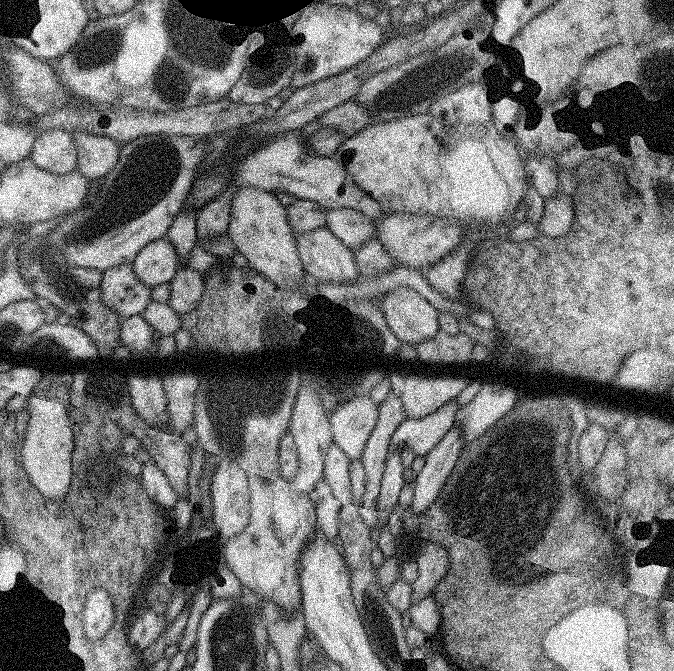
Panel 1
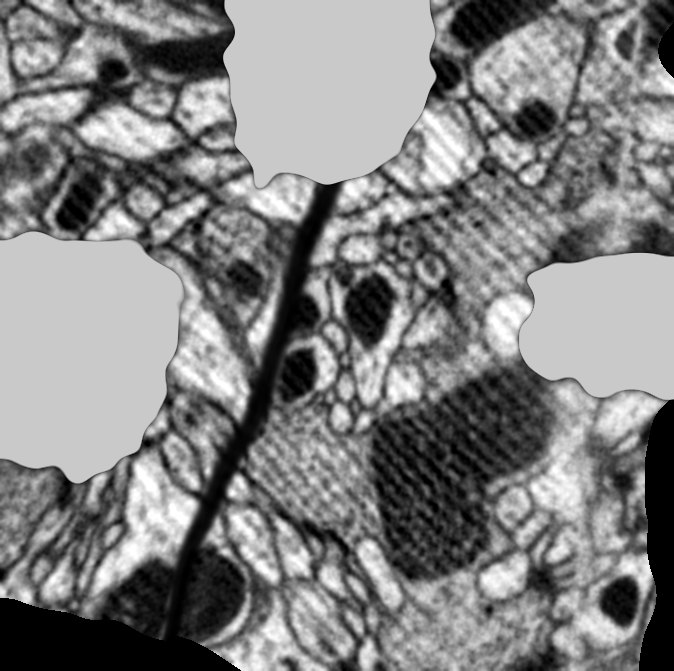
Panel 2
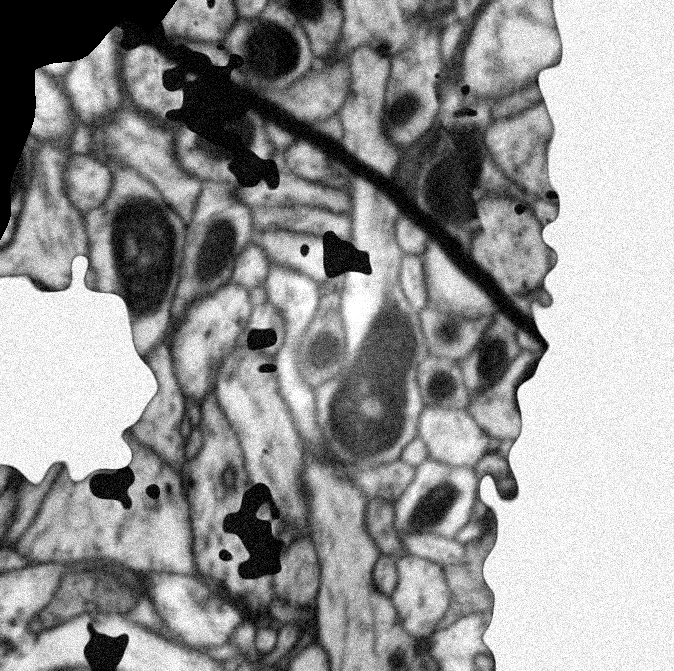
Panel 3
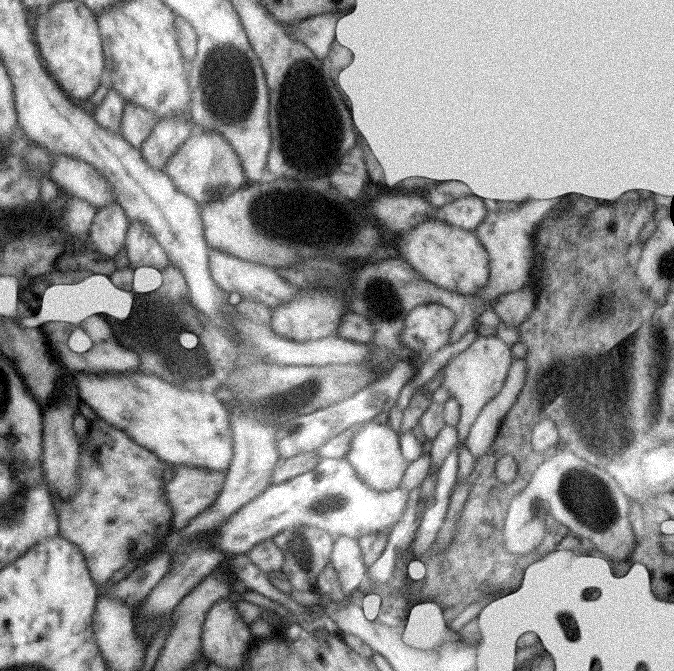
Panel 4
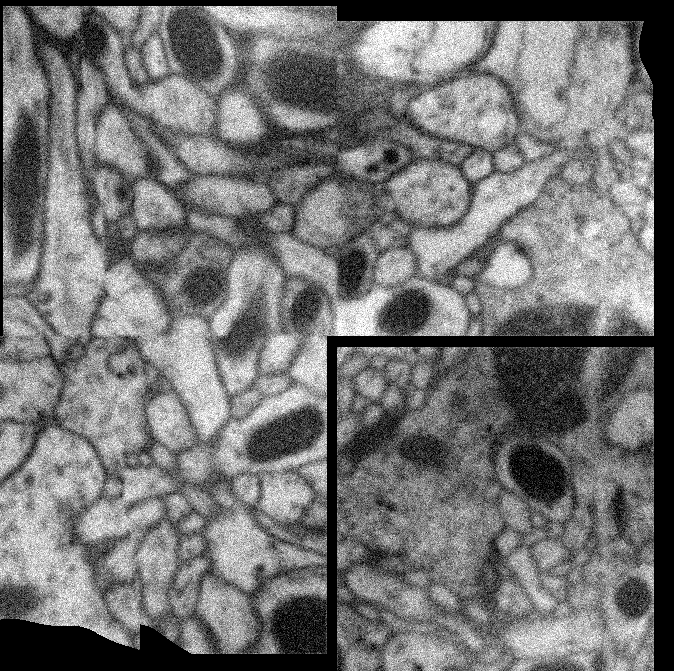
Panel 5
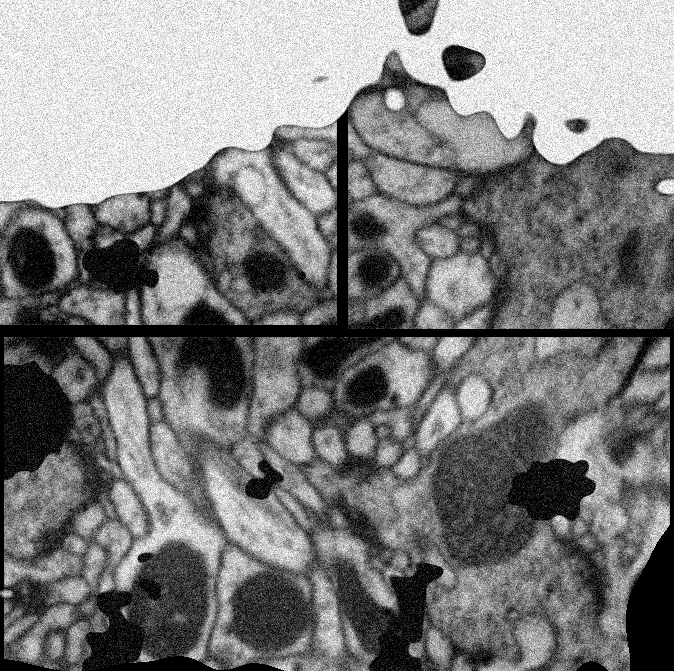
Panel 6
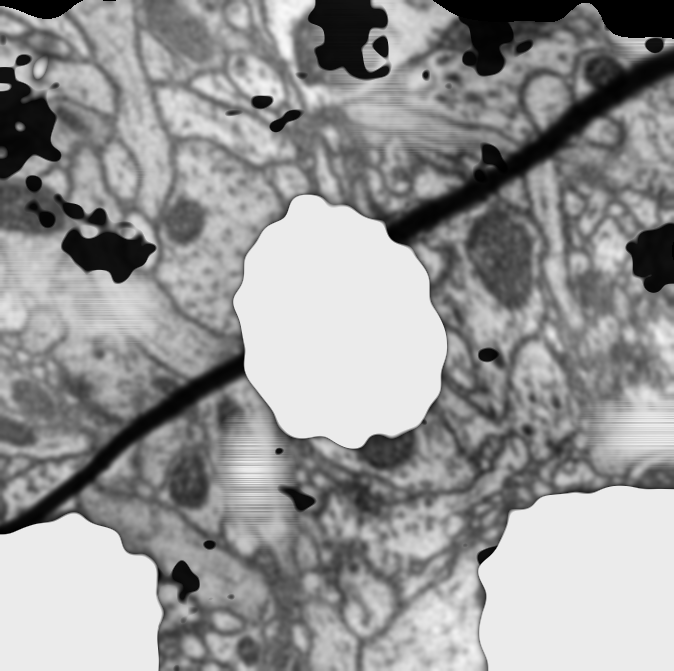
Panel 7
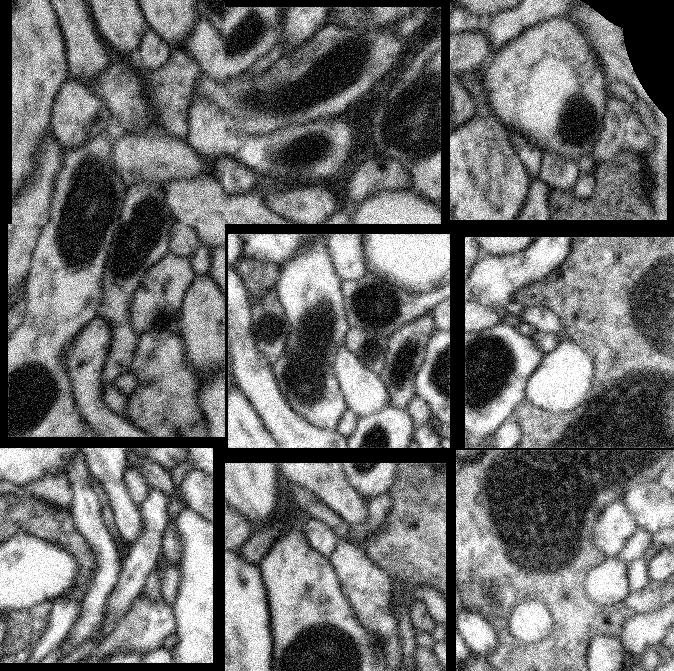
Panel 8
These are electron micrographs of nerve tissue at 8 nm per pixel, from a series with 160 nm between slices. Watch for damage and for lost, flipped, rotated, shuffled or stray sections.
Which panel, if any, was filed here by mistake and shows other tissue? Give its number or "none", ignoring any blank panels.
7

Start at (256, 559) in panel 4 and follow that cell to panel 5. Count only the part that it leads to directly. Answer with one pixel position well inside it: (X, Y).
(245, 486)

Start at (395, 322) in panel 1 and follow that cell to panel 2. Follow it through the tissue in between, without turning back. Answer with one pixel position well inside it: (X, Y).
(363, 249)

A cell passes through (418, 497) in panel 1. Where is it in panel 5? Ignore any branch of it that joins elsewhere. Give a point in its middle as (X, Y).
(417, 323)

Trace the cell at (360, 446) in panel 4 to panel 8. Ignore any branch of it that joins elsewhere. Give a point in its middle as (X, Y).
(363, 392)

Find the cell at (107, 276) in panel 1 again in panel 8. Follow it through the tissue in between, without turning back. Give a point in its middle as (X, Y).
(159, 293)

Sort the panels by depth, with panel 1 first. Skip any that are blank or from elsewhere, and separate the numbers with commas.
1, 6, 2, 8, 3, 5, 4

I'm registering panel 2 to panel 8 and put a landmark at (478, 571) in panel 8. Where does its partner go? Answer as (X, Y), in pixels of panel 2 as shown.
(363, 551)

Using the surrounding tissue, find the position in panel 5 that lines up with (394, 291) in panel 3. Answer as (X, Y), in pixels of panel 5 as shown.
(273, 226)

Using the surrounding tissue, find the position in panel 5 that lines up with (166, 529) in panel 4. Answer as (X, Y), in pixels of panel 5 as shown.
(157, 443)

